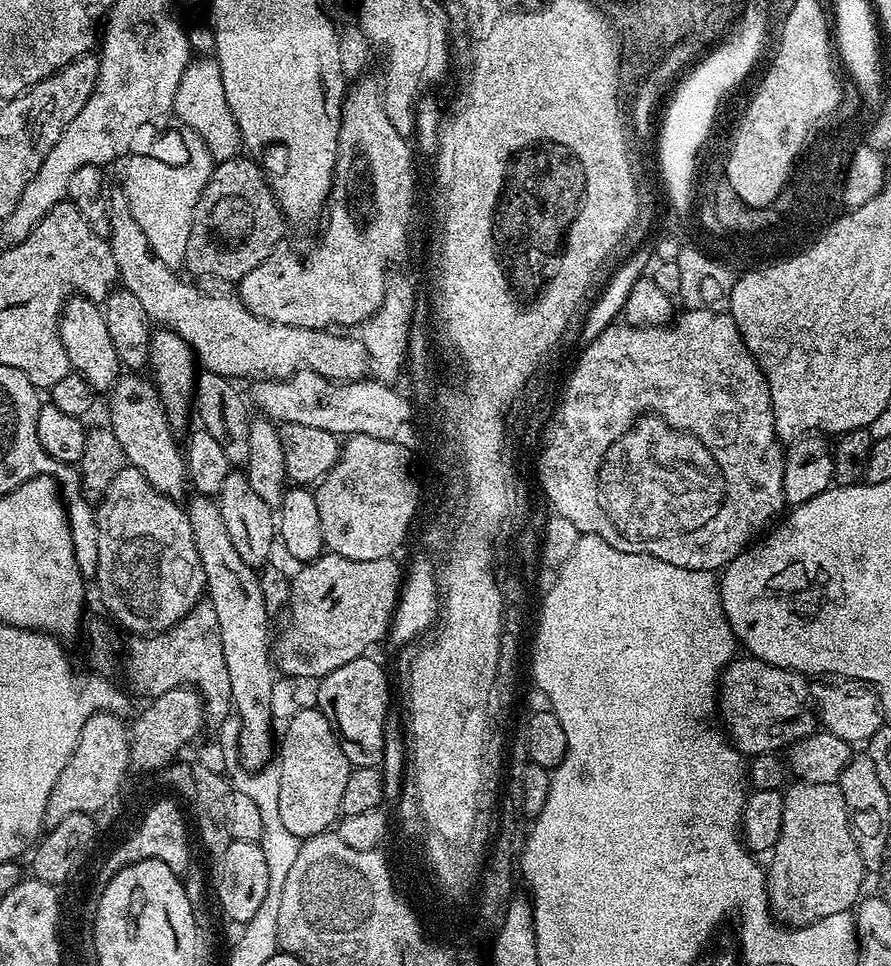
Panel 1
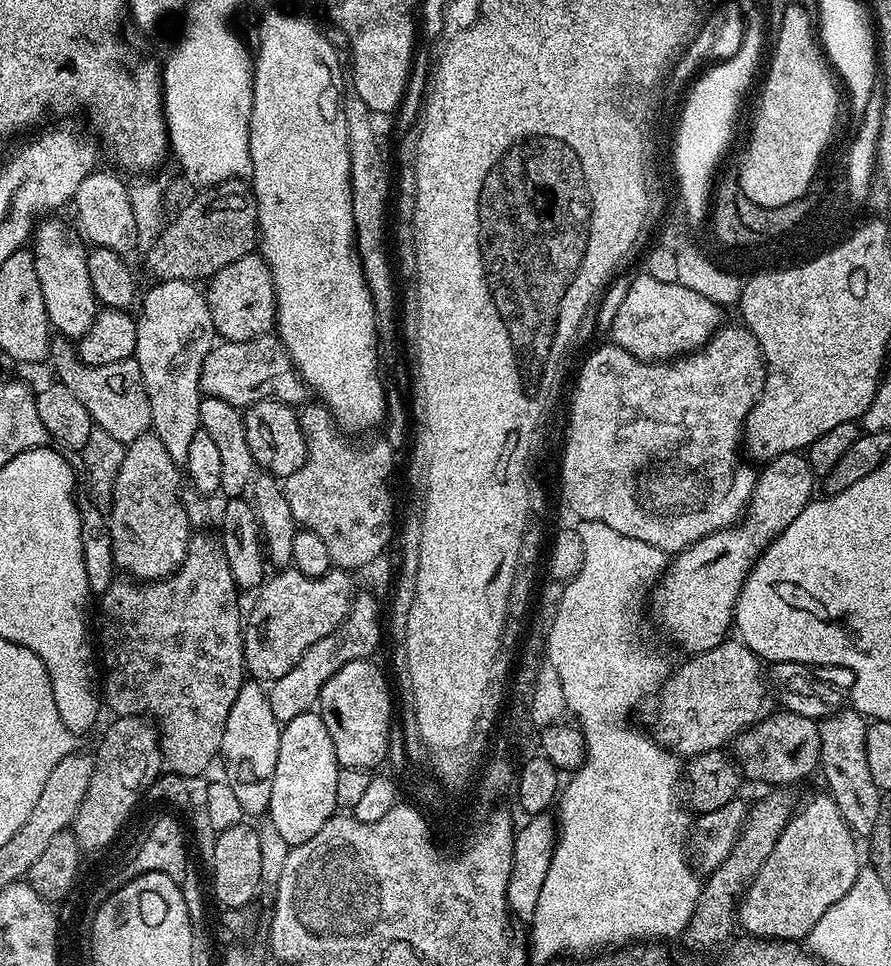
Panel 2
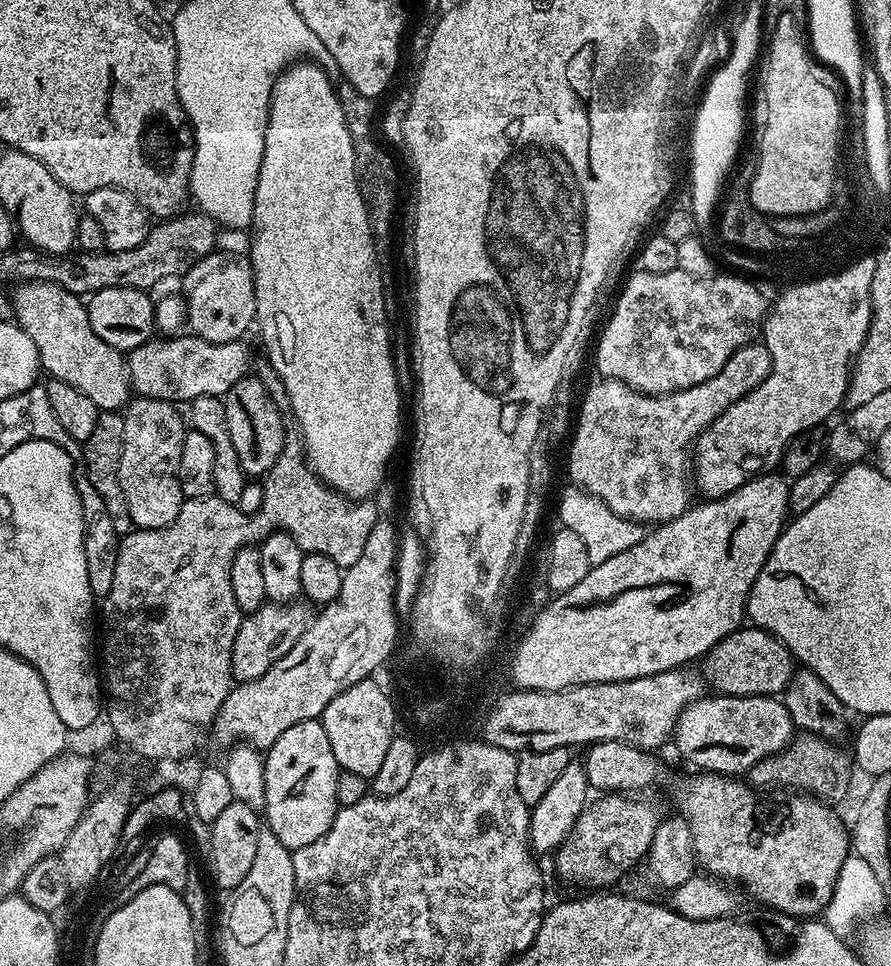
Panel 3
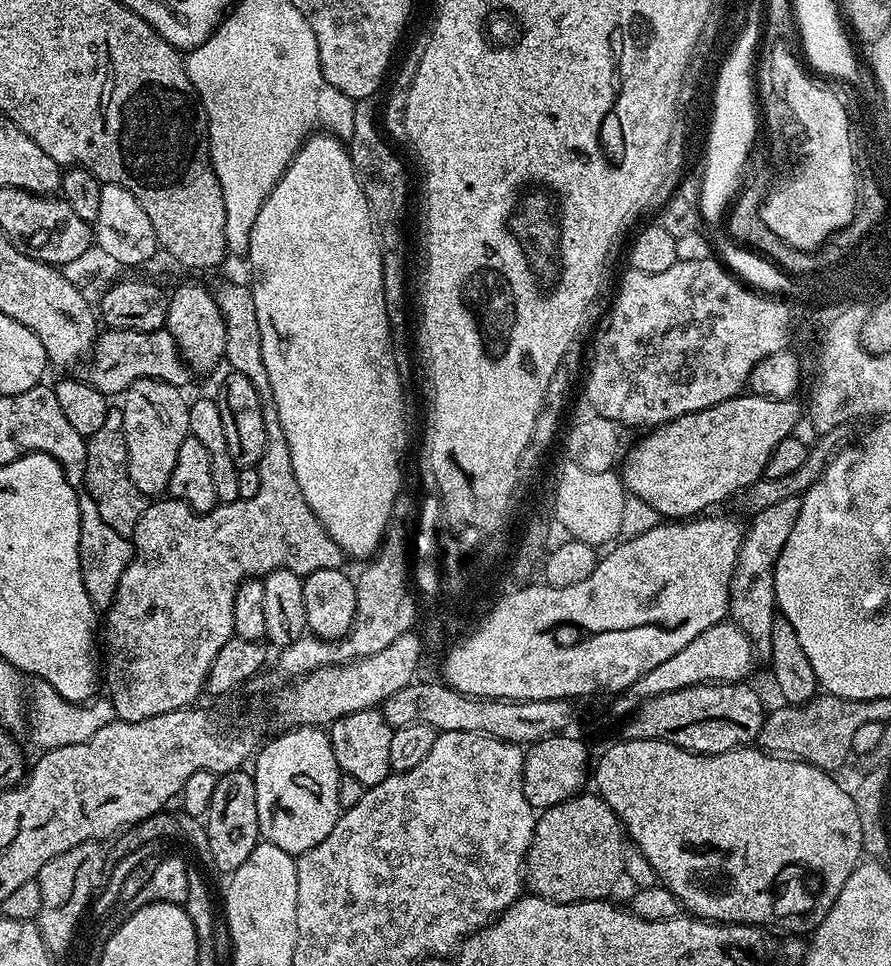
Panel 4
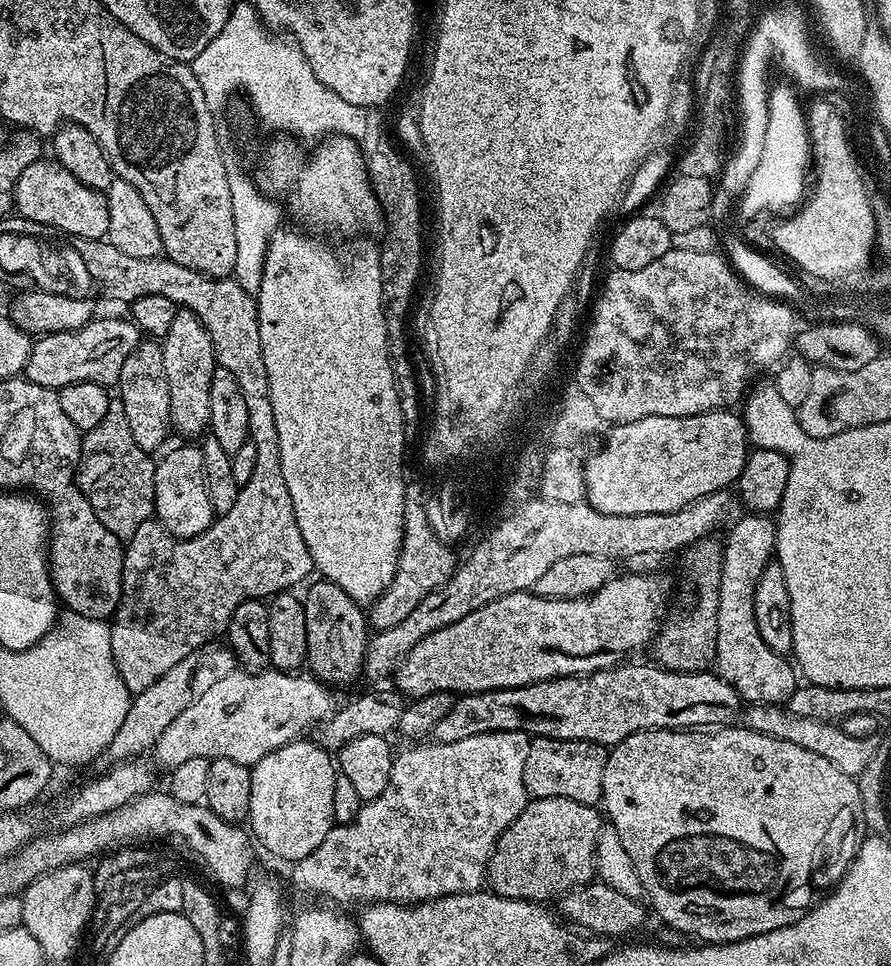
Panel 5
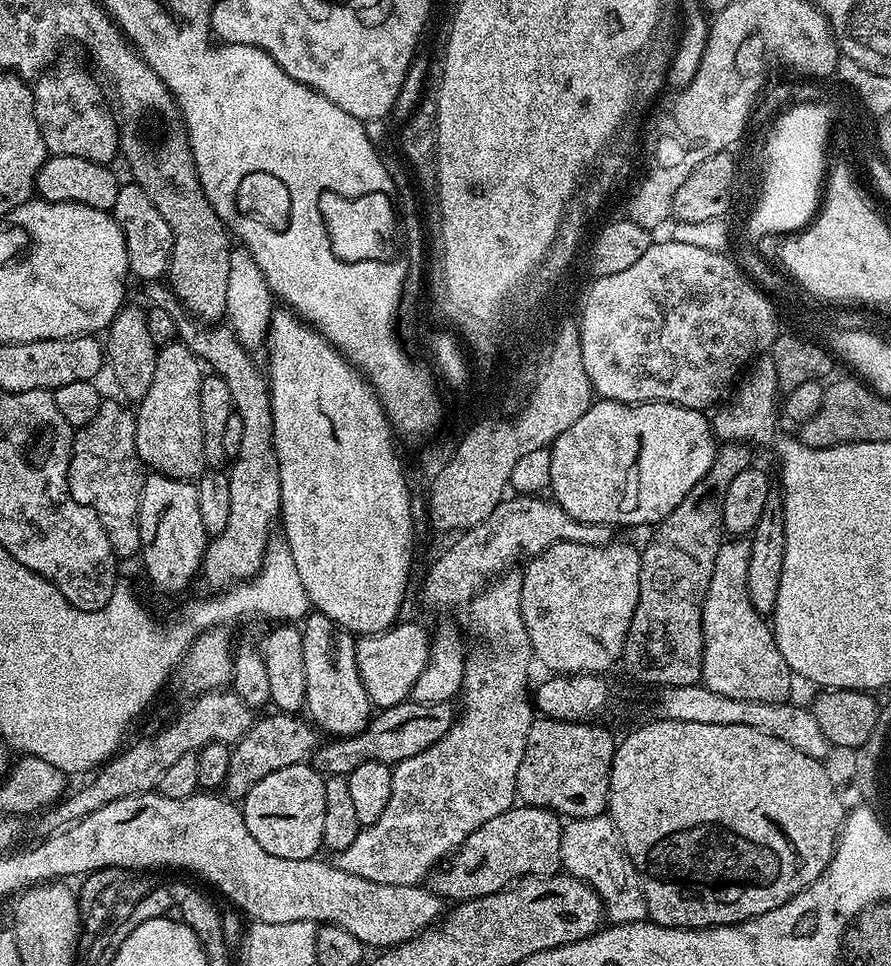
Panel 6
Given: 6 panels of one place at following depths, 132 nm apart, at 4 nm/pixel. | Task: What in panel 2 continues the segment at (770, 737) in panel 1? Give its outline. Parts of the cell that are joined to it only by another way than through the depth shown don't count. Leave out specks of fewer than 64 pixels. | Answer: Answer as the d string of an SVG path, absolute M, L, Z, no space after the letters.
M726 638L718 646L689 655L687 659L677 672L675 669L664 681L658 693L660 705L656 708L654 739L675 756L691 758L700 756L703 752L723 749L723 744L731 745L740 733L772 715L774 696L765 669L764 672L760 669L762 661L739 638Z

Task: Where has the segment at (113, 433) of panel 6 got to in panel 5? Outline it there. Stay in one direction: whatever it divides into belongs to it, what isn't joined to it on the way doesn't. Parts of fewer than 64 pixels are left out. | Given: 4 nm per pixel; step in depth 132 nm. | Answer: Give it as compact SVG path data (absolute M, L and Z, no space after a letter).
M118 398L109 399L106 414L94 430L83 433L80 442L80 461L76 467L76 485L80 493L90 502L90 510L122 542L127 542L142 526L142 522L153 519L154 470L156 460L144 452L130 434L130 422L126 422L126 410Z

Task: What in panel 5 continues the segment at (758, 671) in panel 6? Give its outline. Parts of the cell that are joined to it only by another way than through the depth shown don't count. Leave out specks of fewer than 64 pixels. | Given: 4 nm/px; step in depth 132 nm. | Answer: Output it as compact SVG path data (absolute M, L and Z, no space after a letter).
M748 512L731 524L726 535L728 537L723 537L722 540L724 557L718 594L718 646L716 647L715 671L734 688L741 701L749 705L787 705L788 699L796 693L798 687L797 669L785 657L774 654L774 650L770 650L766 642L762 642L762 634L758 634L758 626L754 622L754 590L758 586L758 578L762 576L762 570L774 558L776 521L768 514Z

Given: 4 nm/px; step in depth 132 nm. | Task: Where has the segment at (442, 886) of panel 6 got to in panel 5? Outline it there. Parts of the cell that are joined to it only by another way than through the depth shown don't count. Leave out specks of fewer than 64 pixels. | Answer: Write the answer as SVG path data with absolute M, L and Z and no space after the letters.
M557 796L529 799L522 814L518 814L518 818L496 841L496 849L488 860L487 887L502 898L552 902L583 884L591 884L596 870L596 843L601 831L602 812L599 807Z

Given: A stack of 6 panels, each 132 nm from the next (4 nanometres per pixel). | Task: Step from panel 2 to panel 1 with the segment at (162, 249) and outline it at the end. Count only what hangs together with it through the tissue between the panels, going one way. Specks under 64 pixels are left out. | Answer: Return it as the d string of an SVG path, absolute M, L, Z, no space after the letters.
M237 154L213 167L212 176L193 211L183 263L200 276L239 282L254 266L262 266L285 239L284 213L276 203L267 175L255 159L243 160L242 157Z

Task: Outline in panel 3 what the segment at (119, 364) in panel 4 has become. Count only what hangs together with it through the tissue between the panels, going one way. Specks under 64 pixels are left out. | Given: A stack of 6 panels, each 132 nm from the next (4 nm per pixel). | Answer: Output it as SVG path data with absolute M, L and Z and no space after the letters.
M172 334L160 339L164 340L147 340L133 352L127 353L128 373L136 396L173 402L191 402L203 396L222 398L234 386L234 382L249 375L248 348L240 340L215 344L191 334Z

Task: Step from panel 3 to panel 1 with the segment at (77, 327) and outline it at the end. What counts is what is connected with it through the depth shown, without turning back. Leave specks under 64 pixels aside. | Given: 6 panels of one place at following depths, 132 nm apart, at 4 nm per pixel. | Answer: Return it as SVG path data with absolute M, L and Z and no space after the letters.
M124 374L107 393L108 420L118 446L122 446L125 461L137 468L162 496L180 498L186 488L186 469L181 445L176 445L177 433L168 423L168 416L155 387L140 374Z

